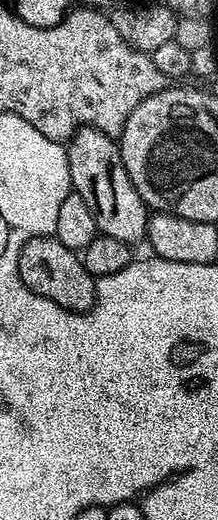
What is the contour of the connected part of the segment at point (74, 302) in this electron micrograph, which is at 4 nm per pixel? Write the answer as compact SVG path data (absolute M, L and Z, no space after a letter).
M55 235L33 237L19 251L19 275L23 283L35 295L51 299L68 313L87 313L97 301L97 283L93 276L83 267L80 256L74 250L63 247Z

